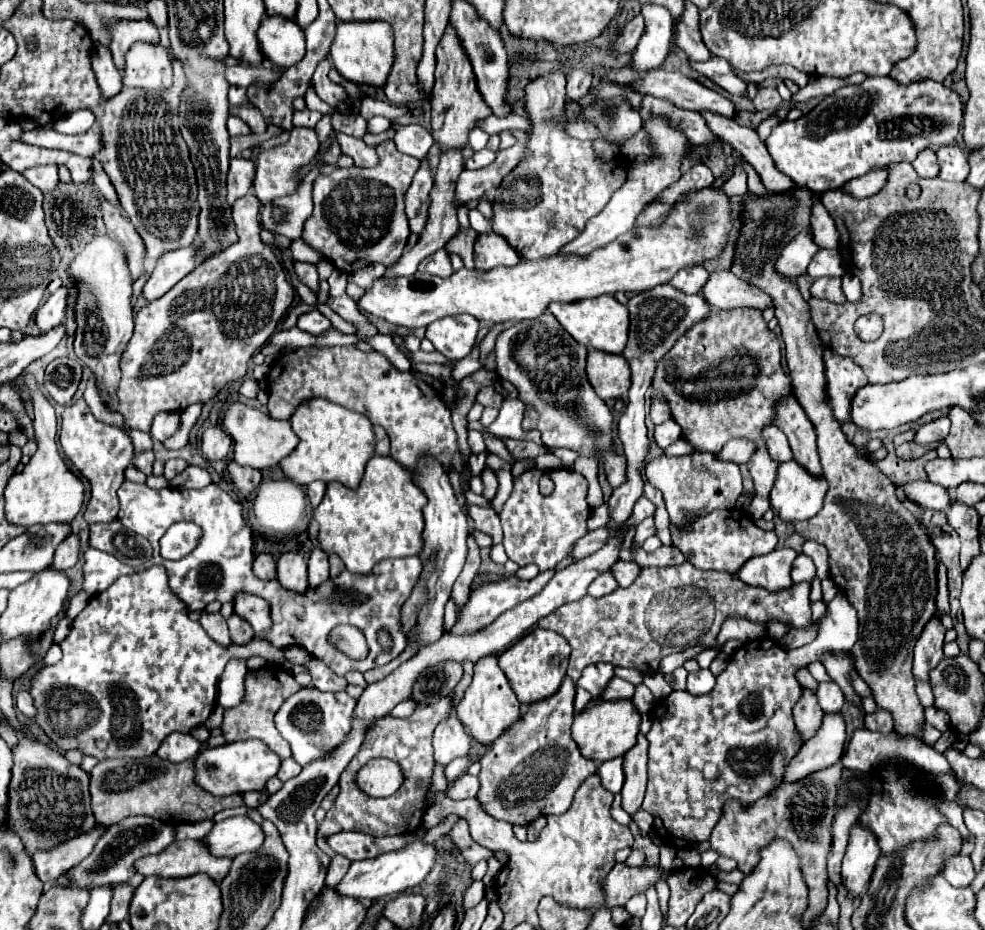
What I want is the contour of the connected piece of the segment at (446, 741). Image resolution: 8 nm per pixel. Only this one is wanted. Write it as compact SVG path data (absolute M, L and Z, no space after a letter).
M452 716L450 720L438 724L434 732L434 760L442 766L448 766L454 758L468 754L470 742L472 738L462 728L462 722Z

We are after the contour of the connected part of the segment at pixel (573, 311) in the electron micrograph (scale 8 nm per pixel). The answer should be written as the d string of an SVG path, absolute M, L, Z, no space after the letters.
M600 296L594 300L580 300L576 304L550 304L548 308L556 320L564 326L564 330L584 344L586 348L602 350L608 354L622 354L628 342L628 328L630 328L630 318L628 318L628 308L622 306L614 296Z

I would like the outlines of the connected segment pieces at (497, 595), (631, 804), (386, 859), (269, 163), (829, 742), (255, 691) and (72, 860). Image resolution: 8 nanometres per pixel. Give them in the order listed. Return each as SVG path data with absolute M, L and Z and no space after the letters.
M546 570L546 572L540 572L536 578L532 580L520 580L518 576L504 576L504 580L498 580L498 582L482 582L478 586L472 586L470 588L470 594L468 594L468 602L458 610L458 618L456 618L456 624L446 632L446 634L476 634L480 630L484 630L486 626L490 626L502 612L506 612L508 608L512 608L514 604L522 602L522 600L528 600L530 596L538 594L546 584L548 580L554 576L556 570Z
M638 734L636 746L630 748L630 752L626 752L624 772L626 772L626 782L620 792L622 806L628 814L634 814L642 806L648 782L648 740L644 734Z
M418 828L418 840L408 844L406 848L398 850L398 852L388 852L382 854L374 860L360 860L360 862L352 862L350 870L346 872L346 876L340 880L340 884L334 886L334 892L338 892L340 896L350 896L350 898L368 898L368 900L380 900L388 894L400 894L406 892L414 886L418 886L428 872L434 866L436 860L436 848L434 846L426 846L422 842L426 834L426 828Z
M294 128L290 132L290 140L286 144L274 146L268 152L262 152L258 156L258 168L256 168L256 178L254 178L254 194L258 196L260 204L270 204L276 198L282 196L290 196L298 190L298 168L306 166L308 162L312 162L314 154L316 154L316 132L314 128Z
M826 716L818 736L800 746L796 756L788 762L784 770L782 784L798 782L818 770L824 770L836 762L840 762L844 752L844 720L842 716Z
M266 664L260 670L250 670L246 674L246 700L240 706L234 708L226 708L224 712L224 722L222 722L222 734L226 738L226 742L234 742L234 740L246 740L246 738L260 738L262 742L268 744L268 748L272 748L282 760L290 758L290 746L288 742L278 734L276 726L274 726L274 714L278 712L278 708L282 706L282 702L292 696L294 692L302 690L304 686L300 686L294 676L284 668L284 666L276 666L276 664Z
M102 826L94 828L94 832L86 832L74 840L68 840L66 844L60 844L58 848L52 848L50 852L36 852L32 856L34 872L44 884L52 884L58 876L66 874L74 866L78 866L90 852L94 850L94 844L98 842L98 834L102 834Z

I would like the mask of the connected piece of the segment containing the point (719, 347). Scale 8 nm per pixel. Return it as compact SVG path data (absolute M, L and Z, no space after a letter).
M732 308L732 310L710 310L700 322L688 328L656 364L654 390L662 390L672 410L672 418L682 426L682 438L702 452L720 452L722 446L732 438L746 438L754 442L756 452L748 460L748 472L754 480L754 496L748 508L752 518L762 518L770 508L770 490L776 480L778 462L770 458L762 430L776 420L776 404L792 392L790 378L780 364L780 344L776 334L766 326L758 308Z

